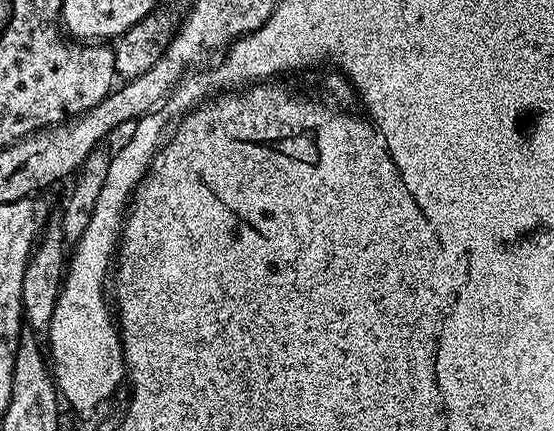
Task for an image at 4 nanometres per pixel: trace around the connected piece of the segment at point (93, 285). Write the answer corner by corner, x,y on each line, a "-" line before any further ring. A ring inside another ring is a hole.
157,108
137,118
131,127
132,135
111,155
106,180
91,213
90,224
71,247
60,294
54,304
46,333
50,346
50,368
59,395
78,412
90,412
98,407
120,384
123,385
126,378
118,322
109,295
108,298
104,295
104,281
107,278
109,281
114,266
120,245
120,230
124,226
128,203
132,201
132,191
140,187
173,125
171,112
164,109

